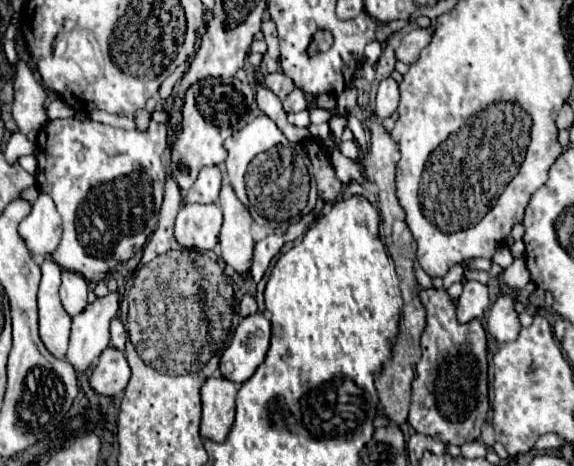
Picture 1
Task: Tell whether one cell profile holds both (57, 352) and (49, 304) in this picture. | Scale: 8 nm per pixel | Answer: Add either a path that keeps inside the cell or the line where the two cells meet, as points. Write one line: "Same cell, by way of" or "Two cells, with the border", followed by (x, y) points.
Same cell, by way of (54, 328)

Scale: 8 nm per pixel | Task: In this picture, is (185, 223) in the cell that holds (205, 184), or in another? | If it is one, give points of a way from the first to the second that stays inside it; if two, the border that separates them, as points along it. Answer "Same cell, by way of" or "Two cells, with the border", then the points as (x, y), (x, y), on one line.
Two cells, with the border (183, 205), (191, 203), (205, 205), (218, 204)

